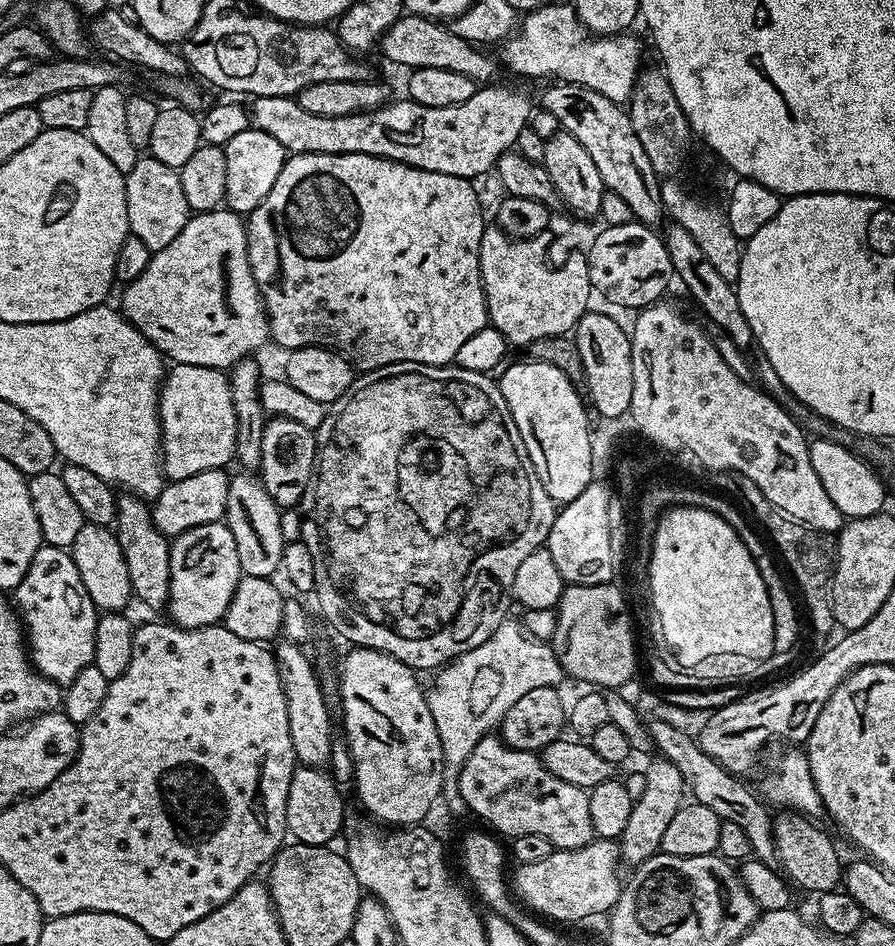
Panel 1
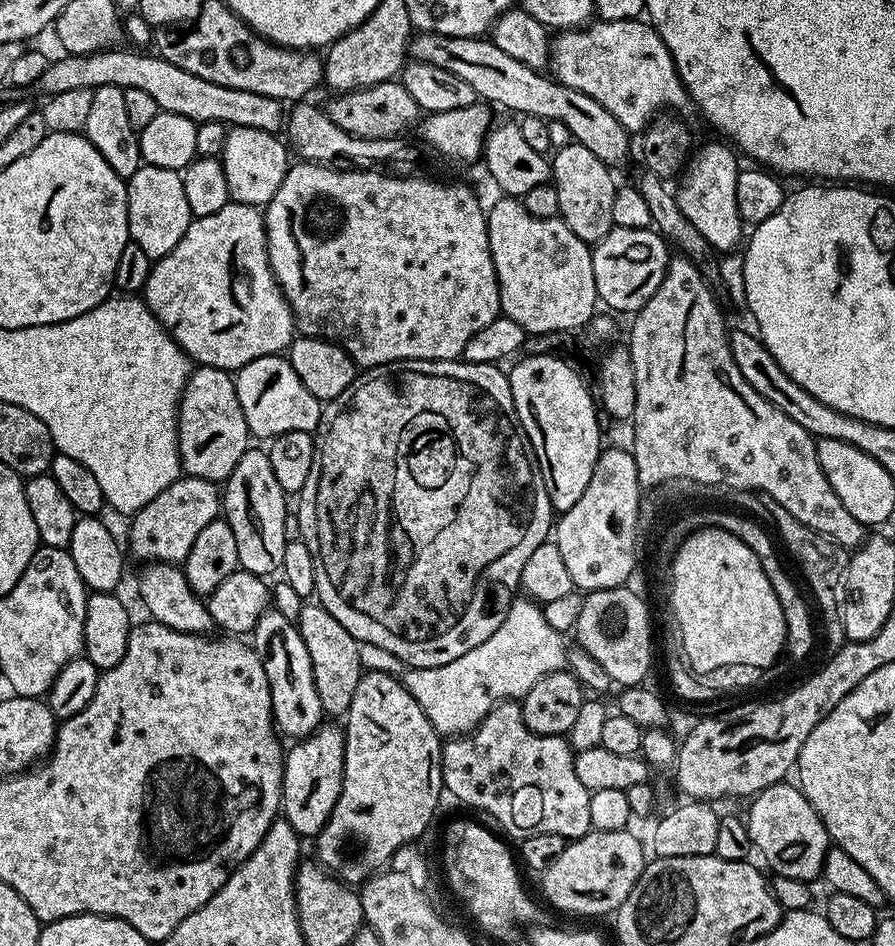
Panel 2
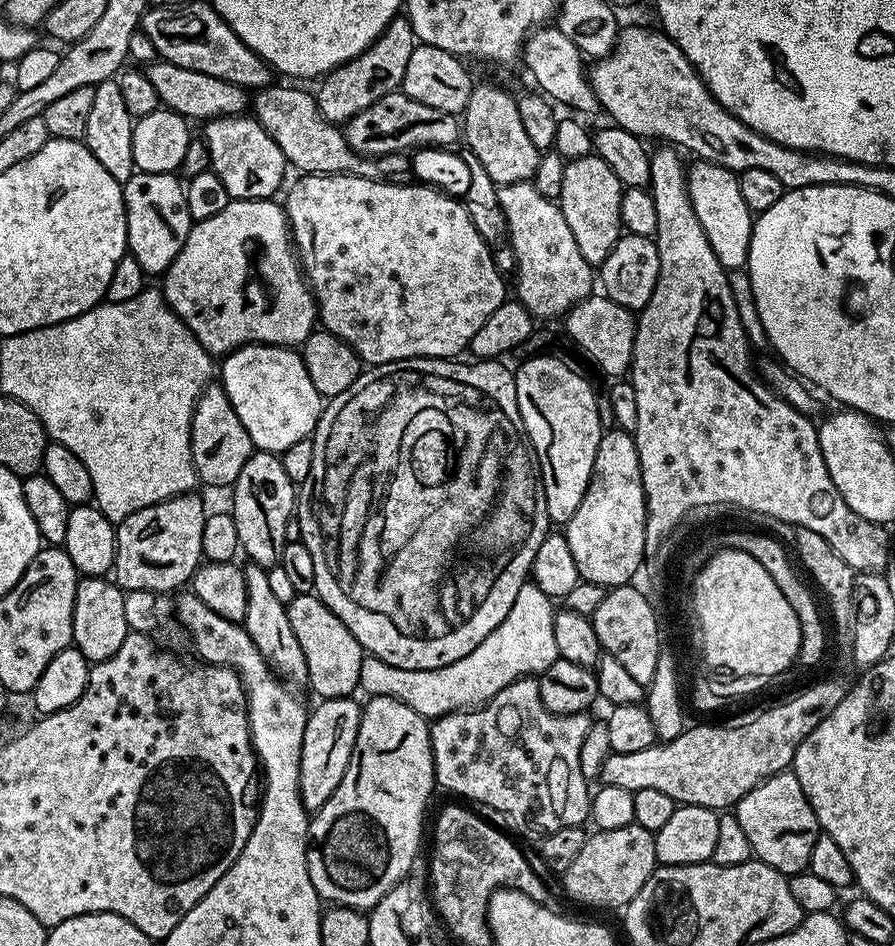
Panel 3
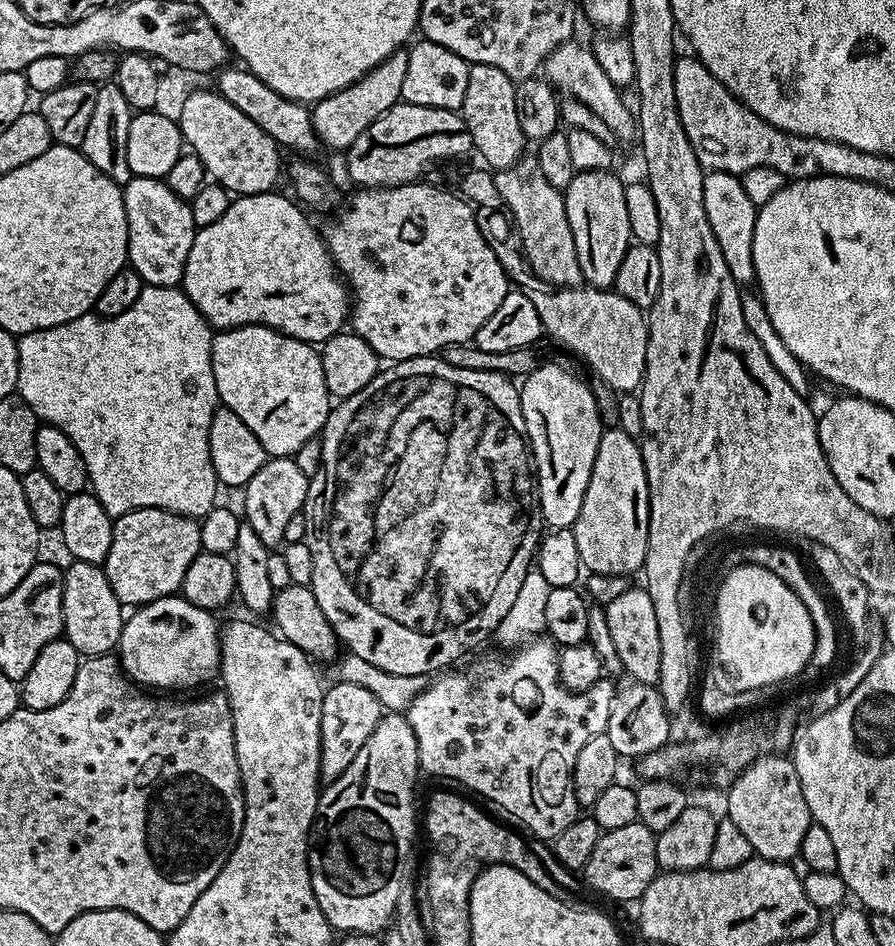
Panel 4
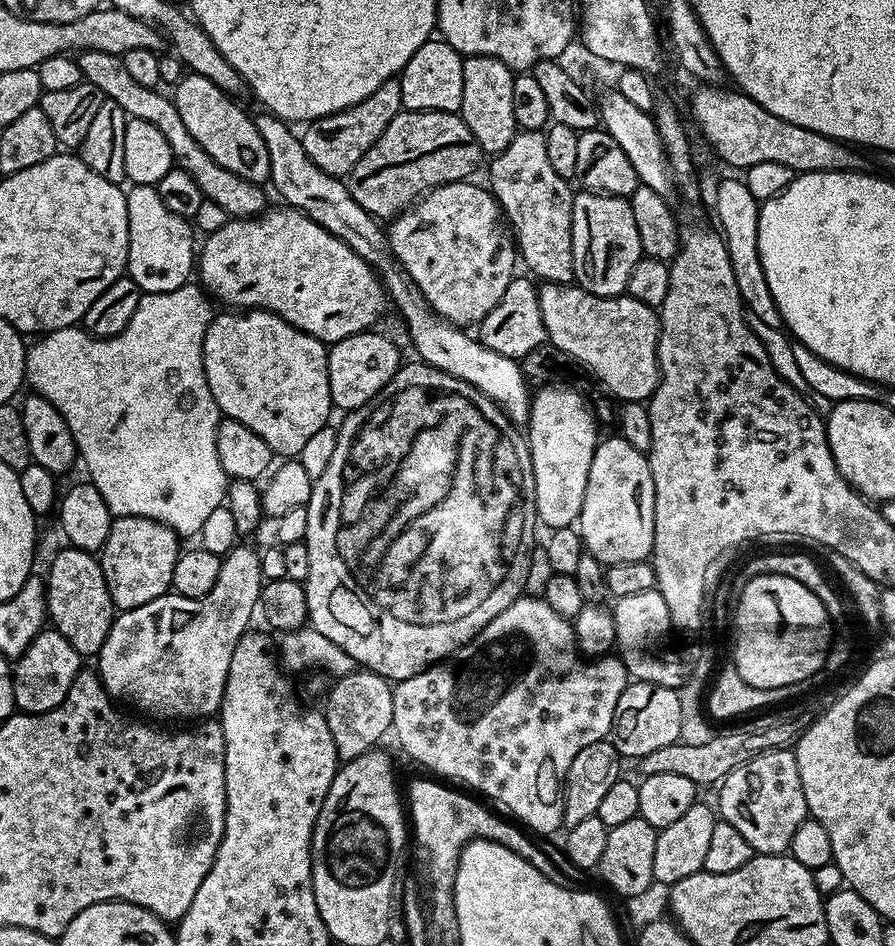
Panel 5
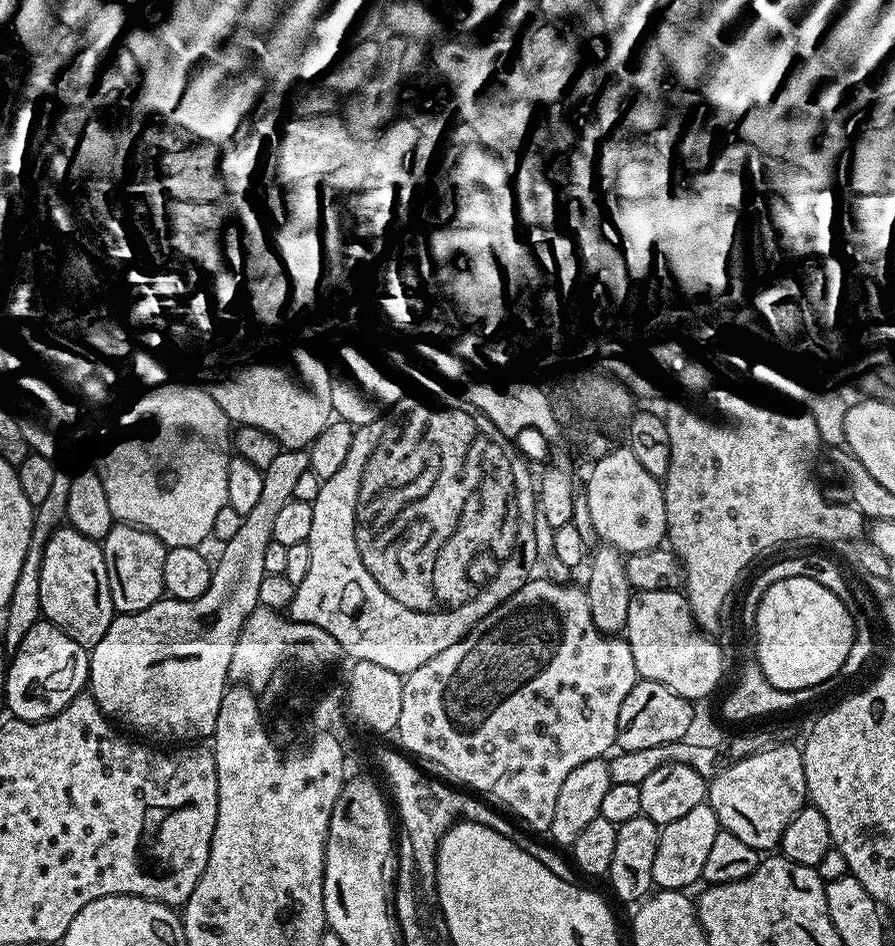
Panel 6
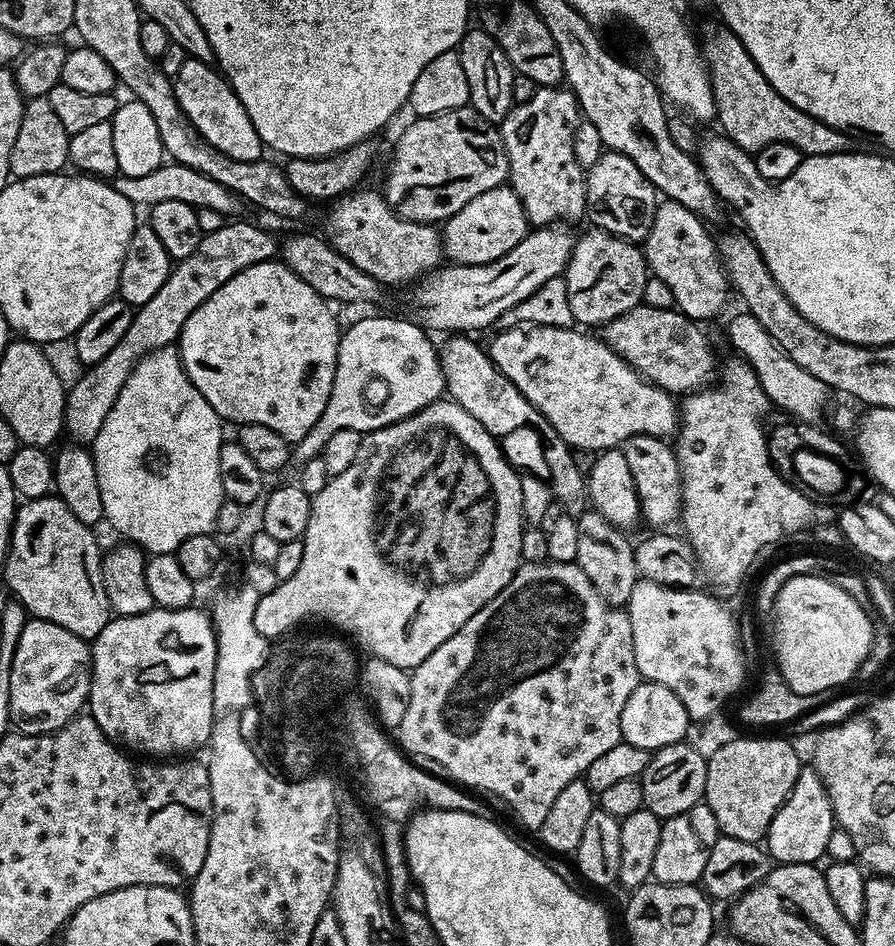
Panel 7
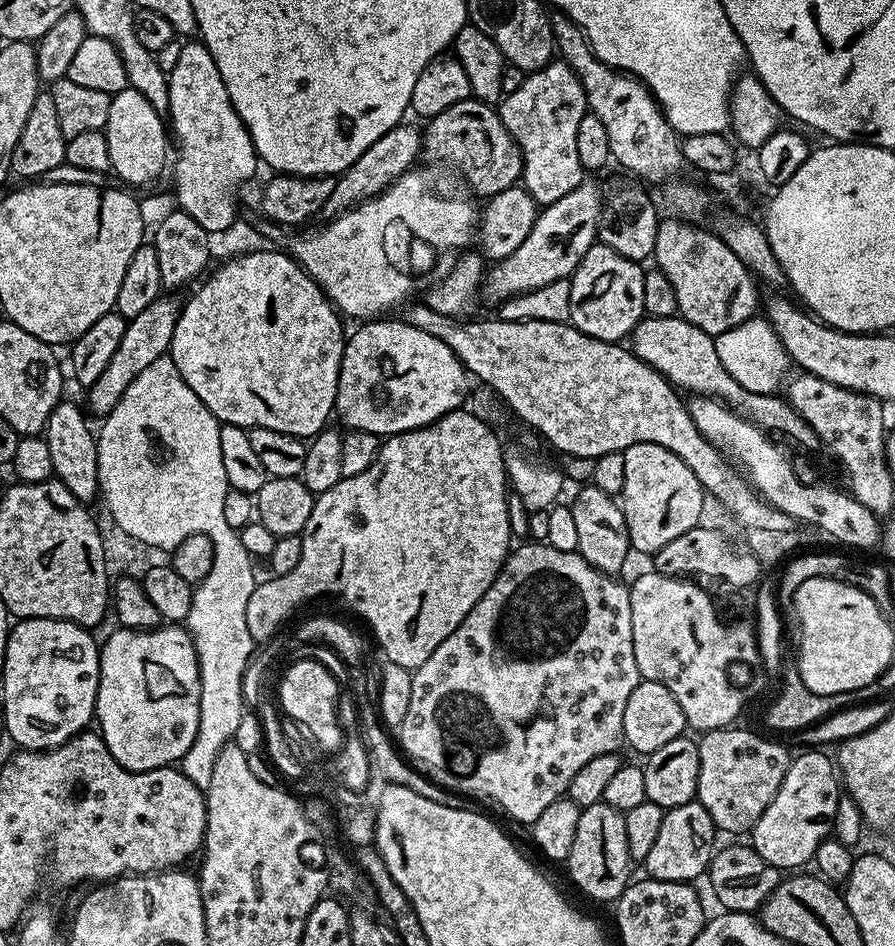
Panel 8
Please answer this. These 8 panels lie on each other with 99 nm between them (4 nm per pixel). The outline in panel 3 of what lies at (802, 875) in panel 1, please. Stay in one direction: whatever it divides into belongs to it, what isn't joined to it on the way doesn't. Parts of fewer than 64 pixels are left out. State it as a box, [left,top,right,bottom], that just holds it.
[734,770,822,878]

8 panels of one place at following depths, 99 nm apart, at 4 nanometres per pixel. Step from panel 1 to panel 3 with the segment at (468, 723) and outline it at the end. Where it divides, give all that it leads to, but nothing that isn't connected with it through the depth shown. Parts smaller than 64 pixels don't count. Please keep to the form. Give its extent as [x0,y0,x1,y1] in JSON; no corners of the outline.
[360,582,561,718]

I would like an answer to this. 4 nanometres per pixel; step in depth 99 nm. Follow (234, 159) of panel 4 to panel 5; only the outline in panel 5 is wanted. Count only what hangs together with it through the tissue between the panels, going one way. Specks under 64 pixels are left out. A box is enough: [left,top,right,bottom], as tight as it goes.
[174,74,270,185]

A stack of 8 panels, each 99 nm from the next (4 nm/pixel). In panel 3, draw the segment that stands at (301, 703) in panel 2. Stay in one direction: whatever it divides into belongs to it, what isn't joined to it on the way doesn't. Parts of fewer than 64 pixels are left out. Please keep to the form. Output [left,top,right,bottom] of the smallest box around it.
[242,562,307,686]

